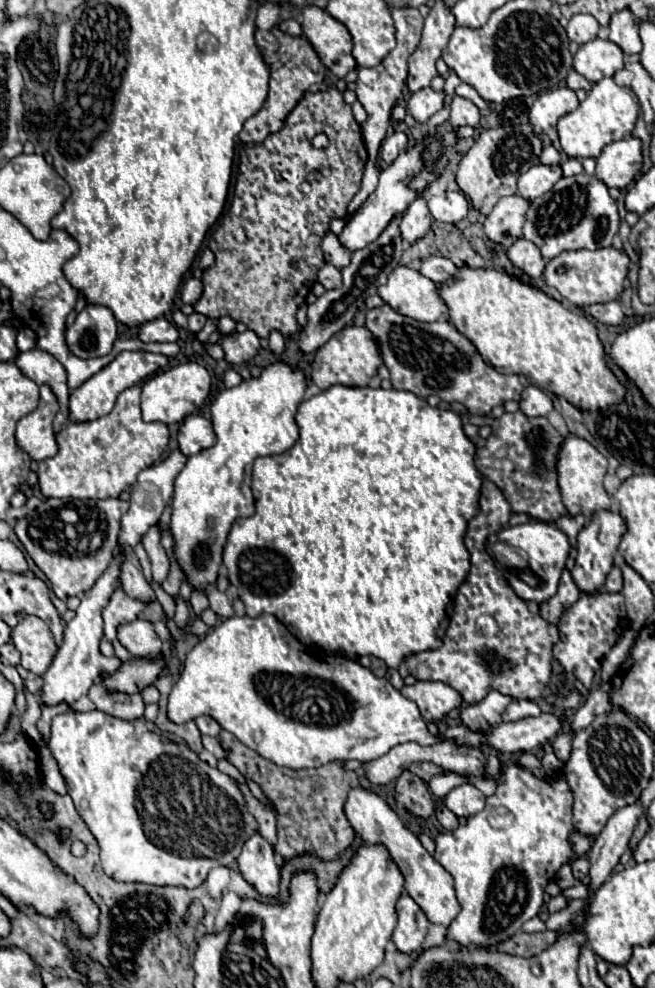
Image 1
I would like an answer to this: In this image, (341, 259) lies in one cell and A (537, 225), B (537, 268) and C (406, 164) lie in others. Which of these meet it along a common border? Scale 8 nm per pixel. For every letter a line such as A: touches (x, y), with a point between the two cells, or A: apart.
A: apart
B: apart
C: touches (342, 245)

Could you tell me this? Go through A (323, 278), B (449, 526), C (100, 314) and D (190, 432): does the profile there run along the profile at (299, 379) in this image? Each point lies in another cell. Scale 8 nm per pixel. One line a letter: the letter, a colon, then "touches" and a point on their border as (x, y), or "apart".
A: apart
B: touches (251, 479)
C: apart
D: touches (214, 435)

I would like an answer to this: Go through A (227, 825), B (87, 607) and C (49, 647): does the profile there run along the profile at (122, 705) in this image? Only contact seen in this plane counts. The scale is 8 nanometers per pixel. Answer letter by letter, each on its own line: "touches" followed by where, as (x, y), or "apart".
A: touches (115, 716)
B: touches (89, 697)
C: apart

